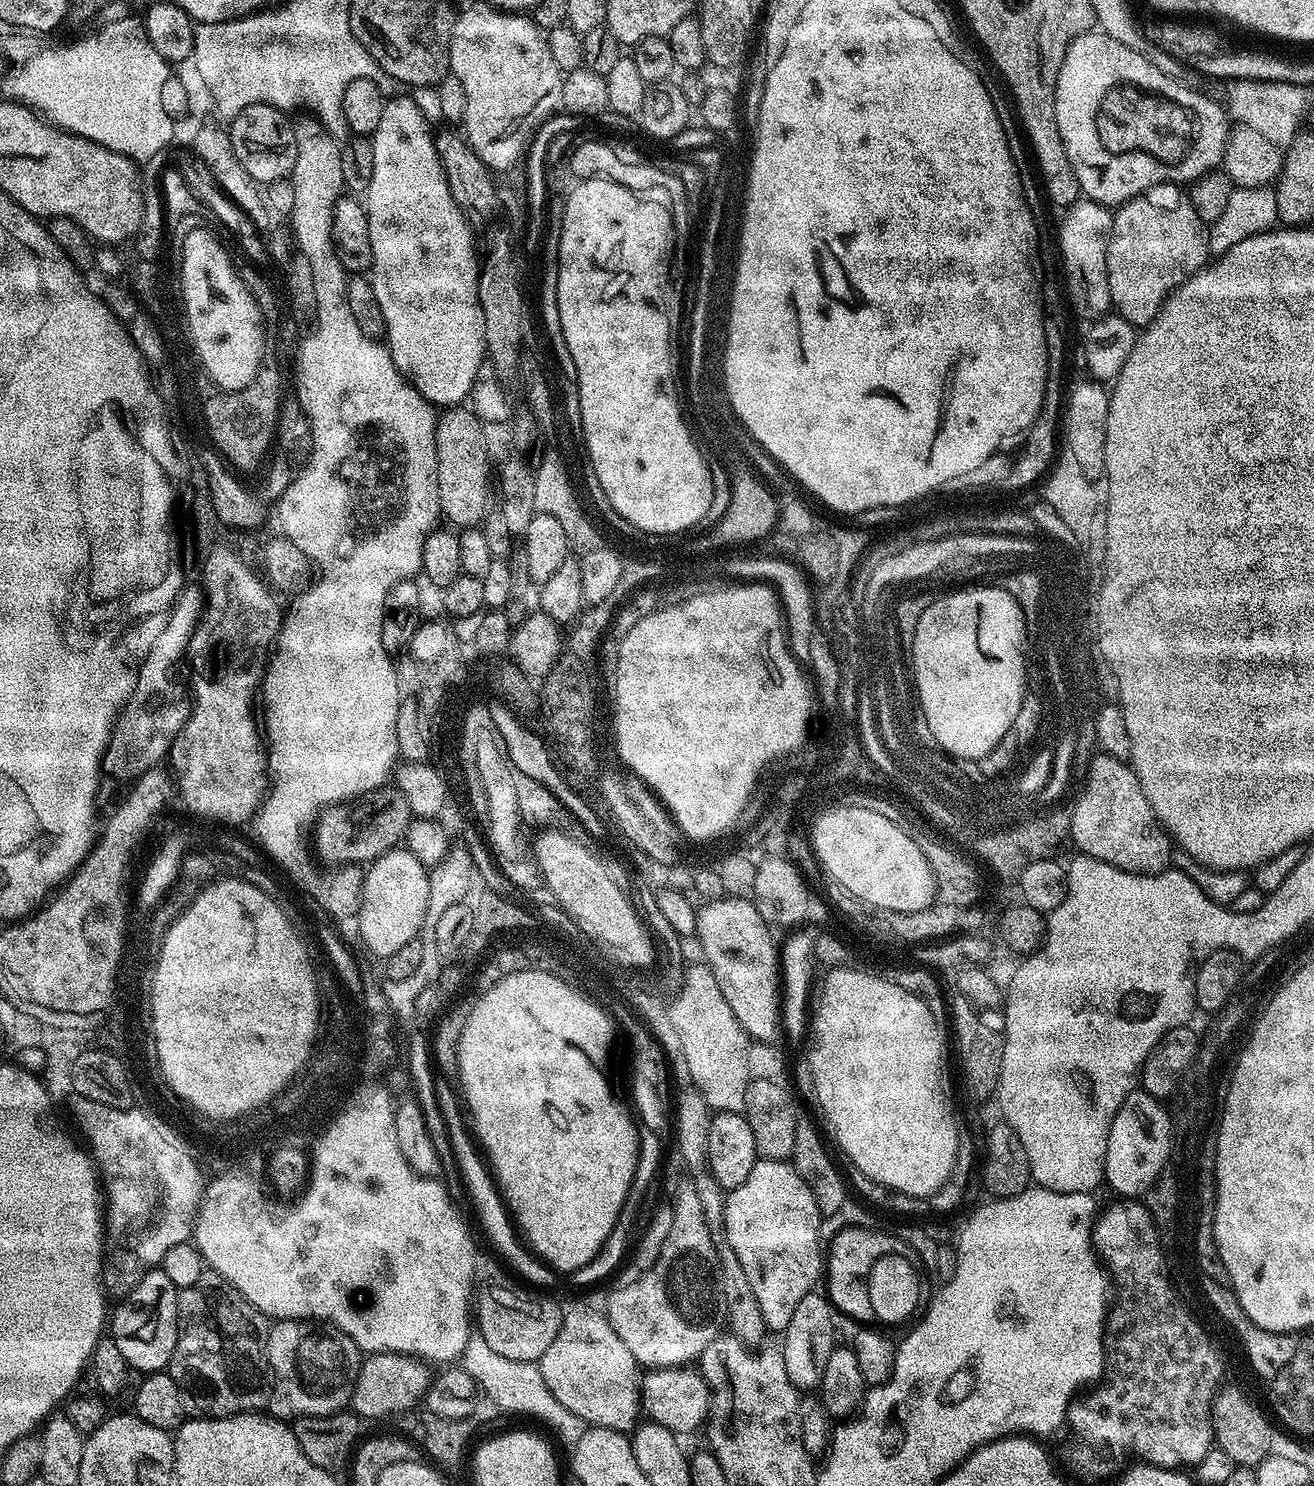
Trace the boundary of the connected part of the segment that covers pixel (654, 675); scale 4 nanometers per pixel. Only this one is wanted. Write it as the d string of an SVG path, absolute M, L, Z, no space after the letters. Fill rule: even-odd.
M749 582L743 589L718 590L712 596L691 597L681 604L660 606L642 618L642 622L638 622L638 626L634 626L634 630L630 630L630 634L619 641L614 663L618 666L618 722L614 725L614 748L623 767L639 776L656 794L685 837L688 835L692 840L712 840L720 835L723 837L733 827L737 816L742 814L744 796L748 796L748 787L752 785L752 776L756 776L756 768L760 768L768 756L784 752L784 748L792 748L792 744L804 736L804 716L809 710L808 696L813 693L813 689L800 669L803 668L801 661L792 655L789 647L777 589L764 582Z

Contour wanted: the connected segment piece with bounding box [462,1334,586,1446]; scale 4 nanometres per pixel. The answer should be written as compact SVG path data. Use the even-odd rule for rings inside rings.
M474 1334L468 1340L468 1345L462 1357L462 1367L466 1370L466 1374L470 1374L470 1378L474 1378L477 1389L481 1393L484 1392L497 1404L500 1408L505 1408L508 1412L521 1412L524 1416L537 1416L540 1420L545 1420L568 1446L576 1444L578 1438L582 1438L585 1430L585 1423L582 1418L575 1416L570 1410L566 1410L562 1406L562 1402L558 1402L558 1398L554 1398L554 1394L550 1394L550 1390L546 1386L546 1382L542 1378L539 1367L533 1362L518 1362L514 1358L502 1358L502 1354L497 1354L490 1346L486 1346L486 1342L478 1334Z

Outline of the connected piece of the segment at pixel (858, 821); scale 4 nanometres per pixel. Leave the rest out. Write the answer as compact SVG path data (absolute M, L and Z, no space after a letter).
M831 812L830 818L821 818L816 823L816 830L810 834L812 848L820 859L820 864L825 868L828 876L840 876L843 884L848 884L850 897L860 892L868 900L876 900L879 908L886 910L913 912L929 908L936 898L936 883L934 874L914 841L889 819L877 815L872 817L872 812Z

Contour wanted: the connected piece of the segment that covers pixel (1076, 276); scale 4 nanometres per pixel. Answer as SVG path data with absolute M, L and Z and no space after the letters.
M1081 198L1063 213L1064 221L1060 224L1060 252L1064 255L1064 272L1068 275L1068 296L1072 299L1072 308L1084 319L1091 322L1109 315L1112 308L1110 298L1110 282L1106 270L1106 254L1108 253L1108 235L1112 232L1113 213L1103 204Z

